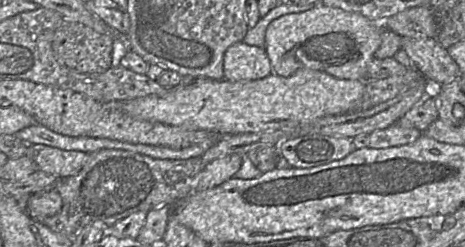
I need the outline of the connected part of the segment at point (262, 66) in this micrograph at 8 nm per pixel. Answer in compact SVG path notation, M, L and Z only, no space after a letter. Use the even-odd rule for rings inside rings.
M238 42L230 46L223 58L224 79L232 82L258 80L272 73L263 47Z

